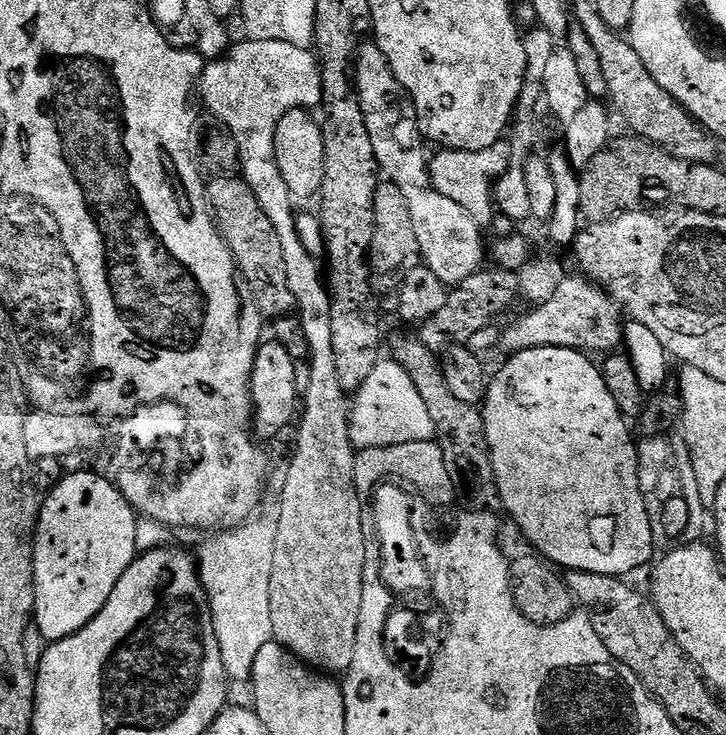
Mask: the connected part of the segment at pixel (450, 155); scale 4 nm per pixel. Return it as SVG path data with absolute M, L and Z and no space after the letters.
M506 140L478 151L443 149L429 159L431 184L440 194L458 203L481 228L486 228L494 216L492 186L490 181L498 179L510 166L512 148Z

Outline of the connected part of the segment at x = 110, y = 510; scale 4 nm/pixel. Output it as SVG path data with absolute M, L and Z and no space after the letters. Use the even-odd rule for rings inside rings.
M83 472L65 475L64 481L43 497L40 520L37 522L34 548L34 582L36 583L36 611L34 623L42 630L42 638L49 642L65 640L82 630L106 606L118 578L126 574L138 553L134 542L137 513L128 502L127 495L104 474Z

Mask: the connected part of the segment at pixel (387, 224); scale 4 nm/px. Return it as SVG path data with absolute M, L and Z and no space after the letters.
M382 182L374 194L374 242L372 243L372 289L380 304L381 313L399 313L400 291L406 276L421 267L418 234L414 232L414 218L410 216L410 206L406 194L391 182Z

